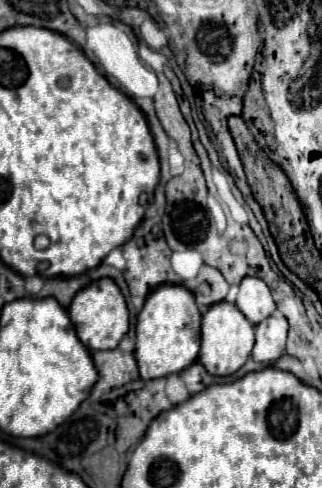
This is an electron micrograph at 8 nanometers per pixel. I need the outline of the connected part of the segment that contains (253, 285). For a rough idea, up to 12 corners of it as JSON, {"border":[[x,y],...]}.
{"border":[[251,276],[235,304],[251,324],[277,310],[267,284]]}

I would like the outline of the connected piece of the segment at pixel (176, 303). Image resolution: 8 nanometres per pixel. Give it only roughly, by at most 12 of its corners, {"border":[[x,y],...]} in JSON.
{"border":[[163,284],[137,316],[143,380],[197,362],[201,314],[183,286]]}

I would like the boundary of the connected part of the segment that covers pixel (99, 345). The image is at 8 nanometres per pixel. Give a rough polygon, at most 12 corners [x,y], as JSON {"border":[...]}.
{"border":[[111,278],[95,280],[69,306],[91,352],[117,348],[129,310]]}

